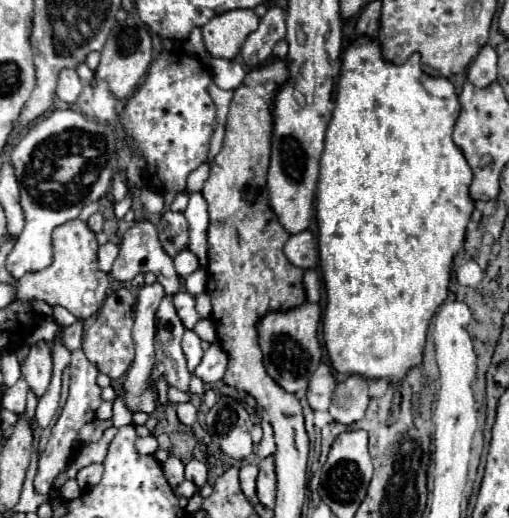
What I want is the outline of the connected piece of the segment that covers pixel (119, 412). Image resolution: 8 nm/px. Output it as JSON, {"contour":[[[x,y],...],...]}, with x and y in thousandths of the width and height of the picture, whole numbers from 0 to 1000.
{"contour":[[[222,736],[218,739],[222,747],[226,747],[226,755],[230,755],[230,766],[226,766],[226,778],[222,778],[222,820],[226,824],[242,824],[242,820],[257,820],[261,813],[257,813],[257,793],[250,790],[250,782],[246,782],[246,763],[242,763],[242,751],[234,747],[234,743],[242,743],[238,736]]]}

